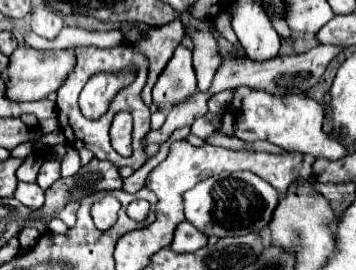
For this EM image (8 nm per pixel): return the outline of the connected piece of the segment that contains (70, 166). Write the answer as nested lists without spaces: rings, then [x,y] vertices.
[[[69,145],[69,147],[67,147],[67,153],[65,153],[65,157],[61,159],[61,175],[63,175],[63,177],[75,175],[80,168],[81,163],[78,150]]]

